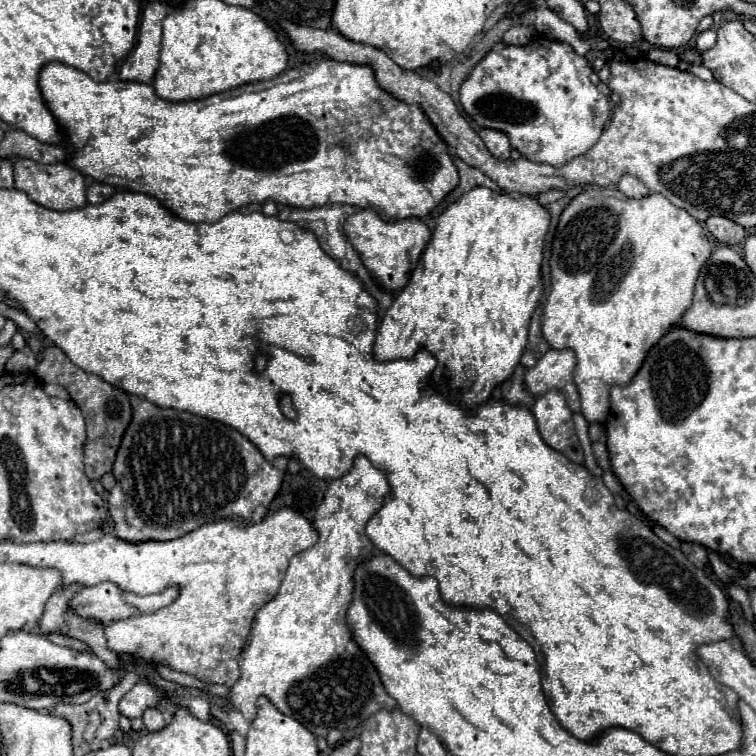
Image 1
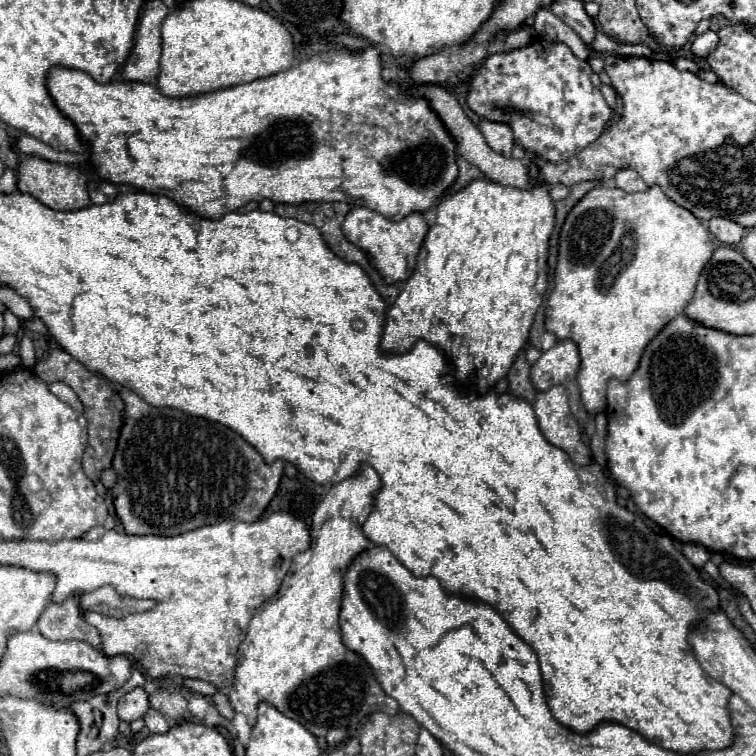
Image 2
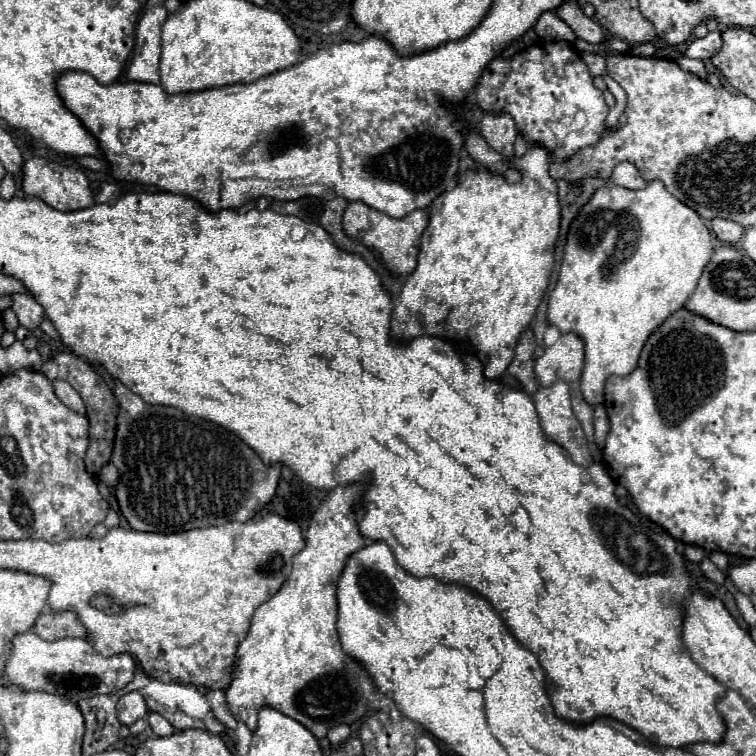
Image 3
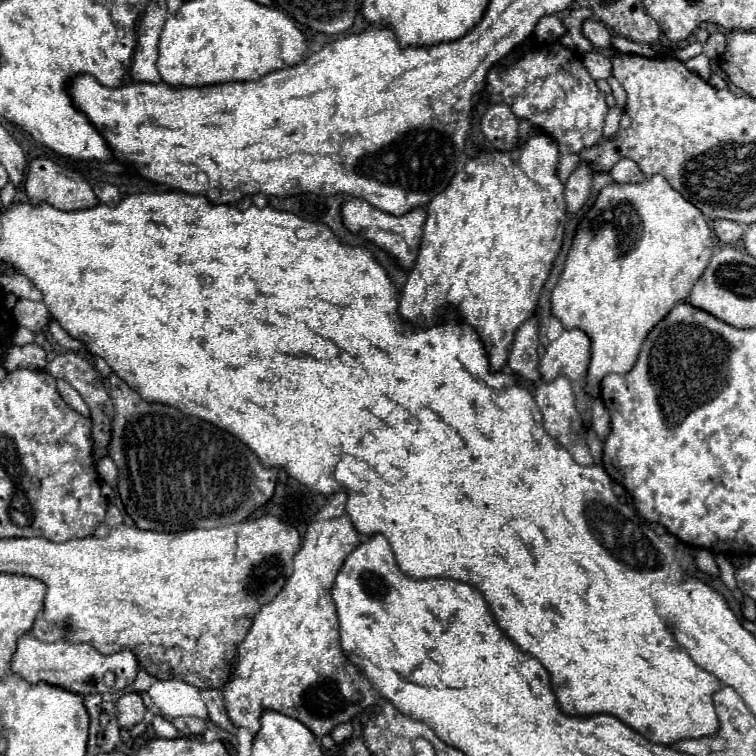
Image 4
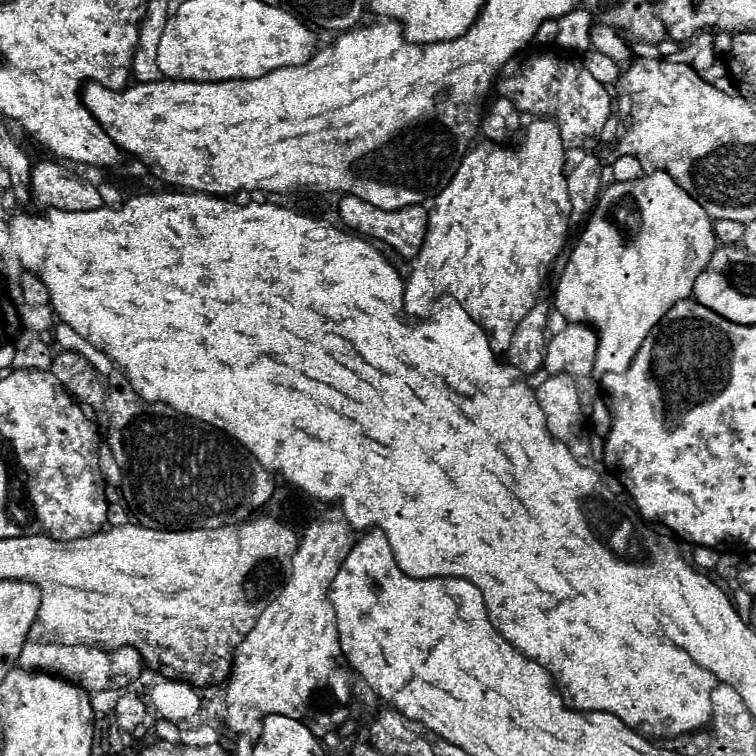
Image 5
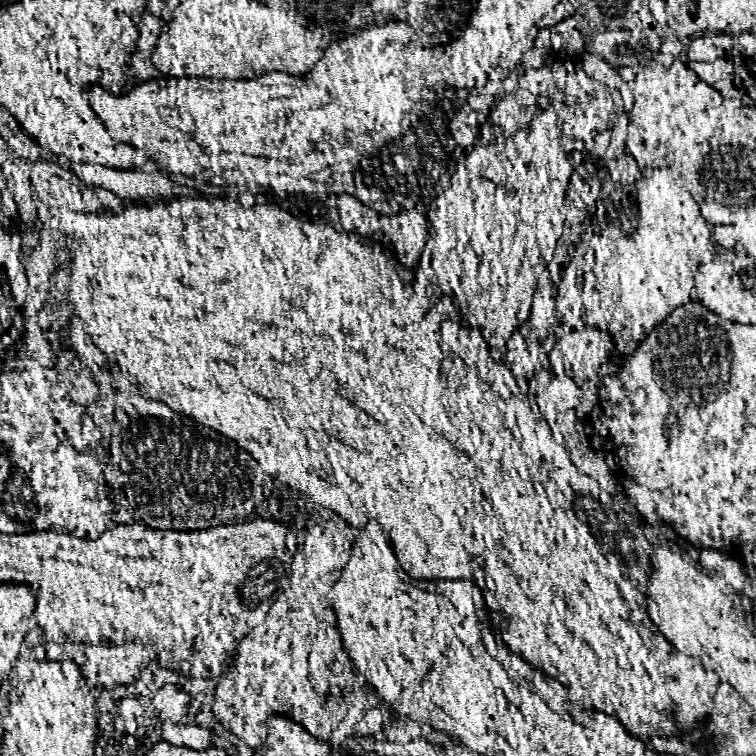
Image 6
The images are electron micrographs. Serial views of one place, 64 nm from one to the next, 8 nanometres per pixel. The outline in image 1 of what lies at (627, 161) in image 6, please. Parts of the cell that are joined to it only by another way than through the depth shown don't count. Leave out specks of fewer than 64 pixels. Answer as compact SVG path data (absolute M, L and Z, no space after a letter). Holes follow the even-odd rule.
M624 174L624 176L620 178L618 190L624 192L626 196L630 196L630 198L632 198L632 196L640 198L640 196L646 196L646 194L648 194L648 188L646 188L636 176L632 176L632 174Z

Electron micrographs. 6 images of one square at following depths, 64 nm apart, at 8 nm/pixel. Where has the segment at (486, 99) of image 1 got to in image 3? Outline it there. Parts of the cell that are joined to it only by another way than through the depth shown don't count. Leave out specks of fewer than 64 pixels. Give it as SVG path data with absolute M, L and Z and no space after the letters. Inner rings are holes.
M564 40L532 46L520 54L516 54L512 60L494 58L488 64L488 68L482 72L474 92L478 98L478 106L482 110L508 112L514 118L518 132L522 132L528 142L548 148L556 160L568 160L578 150L596 144L602 138L602 134L606 132L604 120L608 116L608 106L604 102L604 96L592 84L592 76L588 72L588 66L580 58L580 54L572 52L572 46Z

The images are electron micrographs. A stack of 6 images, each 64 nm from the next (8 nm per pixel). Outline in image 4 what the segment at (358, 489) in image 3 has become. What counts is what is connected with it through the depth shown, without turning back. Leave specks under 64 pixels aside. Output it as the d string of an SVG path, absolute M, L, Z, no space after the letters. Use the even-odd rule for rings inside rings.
M346 492L332 494L324 508L308 524L302 548L294 556L292 576L286 580L282 592L272 602L260 608L244 642L238 646L238 664L224 688L224 708L236 726L242 726L252 734L260 730L260 714L270 708L300 720L318 738L322 738L330 734L334 726L350 722L366 706L374 704L374 696L370 686L366 684L364 674L344 656L340 648L338 616L336 604L332 600L332 584L336 582L340 564L344 564L346 556L362 542L362 536L358 534L352 518L346 512L346 500Z

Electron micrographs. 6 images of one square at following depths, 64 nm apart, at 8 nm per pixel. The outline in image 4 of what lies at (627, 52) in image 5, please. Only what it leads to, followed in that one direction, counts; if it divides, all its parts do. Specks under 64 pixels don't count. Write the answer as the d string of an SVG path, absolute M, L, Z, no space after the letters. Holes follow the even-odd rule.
M588 18L588 24L584 24L584 36L588 36L596 48L610 48L610 30L600 20Z

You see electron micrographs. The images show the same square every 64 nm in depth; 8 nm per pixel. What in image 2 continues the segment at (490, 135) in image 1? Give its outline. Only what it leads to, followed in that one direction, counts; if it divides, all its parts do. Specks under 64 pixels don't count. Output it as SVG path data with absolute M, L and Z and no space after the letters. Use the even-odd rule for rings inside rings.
M482 120L478 124L480 132L484 134L484 138L488 140L488 146L494 152L500 152L502 156L512 156L512 146L514 146L514 136L512 136L512 128L504 122L490 122L490 120Z

